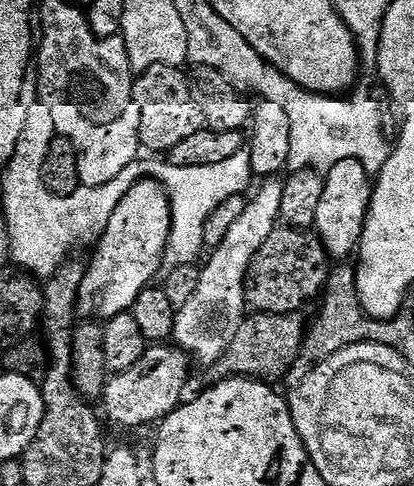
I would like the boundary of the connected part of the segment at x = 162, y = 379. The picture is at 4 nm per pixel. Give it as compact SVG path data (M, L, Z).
M152 345L144 352L142 361L134 365L134 369L126 369L121 375L112 375L104 387L102 404L108 410L109 424L117 423L120 427L144 427L147 423L159 424L161 419L168 416L173 409L179 407L182 402L180 394L188 383L188 363L190 356L188 352L181 351L175 345Z

